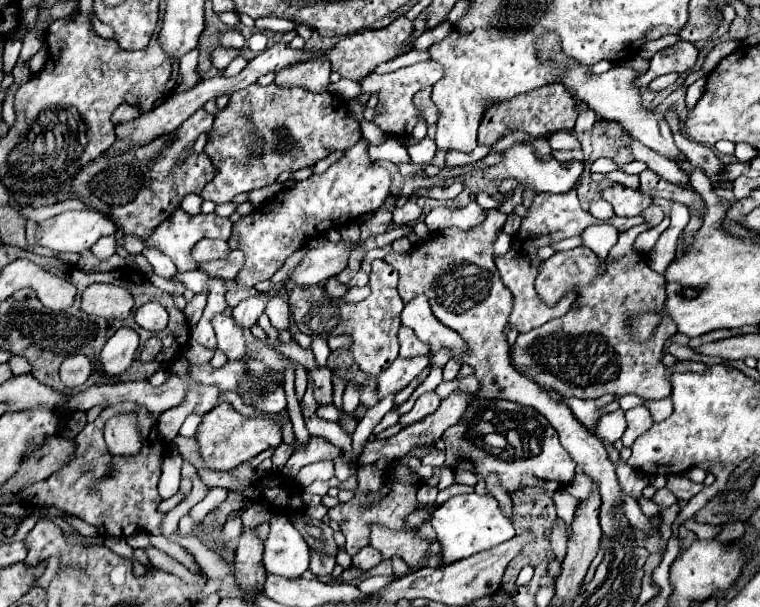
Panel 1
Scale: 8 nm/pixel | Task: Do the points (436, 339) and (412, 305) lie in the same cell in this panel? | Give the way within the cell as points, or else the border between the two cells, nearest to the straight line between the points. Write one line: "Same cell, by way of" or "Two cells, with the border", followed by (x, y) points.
Same cell, by way of (440, 331), (424, 326)

